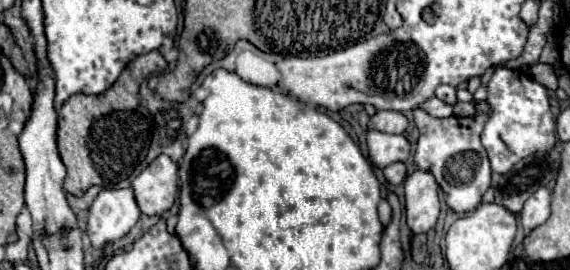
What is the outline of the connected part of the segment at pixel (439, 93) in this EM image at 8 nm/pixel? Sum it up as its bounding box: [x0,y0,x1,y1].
[434,85,456,105]

